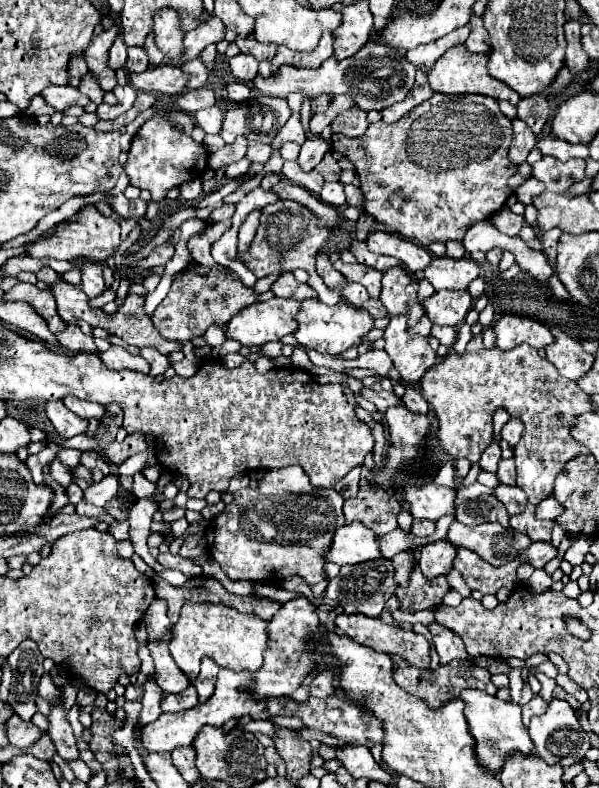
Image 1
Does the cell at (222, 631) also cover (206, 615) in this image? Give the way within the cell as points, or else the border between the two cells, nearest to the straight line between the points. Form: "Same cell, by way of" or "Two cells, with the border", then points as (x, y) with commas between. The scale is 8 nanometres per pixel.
Same cell, by way of (213, 625)

